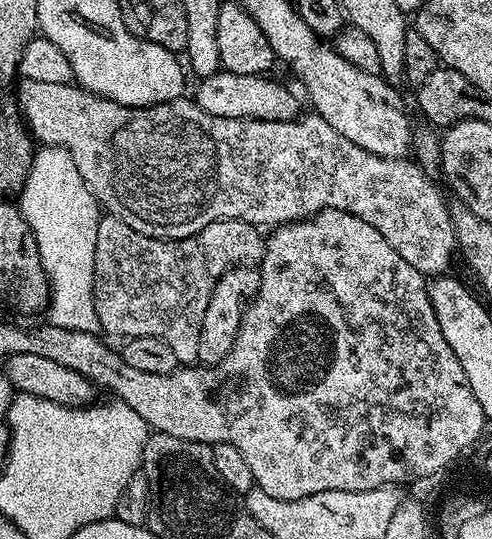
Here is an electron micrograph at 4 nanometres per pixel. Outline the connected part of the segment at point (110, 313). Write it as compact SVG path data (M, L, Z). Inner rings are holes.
M35 36L30 43L24 48L22 59L18 65L18 74L21 77L26 77L22 83L19 81L18 86L18 106L22 109L20 113L21 121L24 123L27 130L30 131L30 137L34 139L35 143L42 146L59 146L64 148L72 156L72 160L76 160L76 168L80 171L80 176L84 180L84 184L88 184L88 188L94 193L95 200L98 201L99 207L103 211L106 210L114 218L106 218L106 216L99 217L98 227L96 228L96 252L94 253L94 311L98 317L99 327L104 331L107 330L110 334L115 334L118 340L125 340L128 338L139 338L140 336L152 336L156 340L164 340L164 344L168 344L168 348L172 348L172 352L176 352L176 360L180 364L194 364L198 362L198 353L200 352L200 324L204 320L204 311L208 308L208 300L212 300L212 288L216 288L216 284L220 280L220 276L224 276L224 272L228 272L233 266L240 266L243 264L258 264L261 263L264 252L266 251L266 238L254 226L266 226L265 228L273 228L275 226L282 226L286 222L299 222L301 218L310 218L314 214L320 213L322 210L343 210L352 216L360 216L364 220L368 220L368 224L372 224L372 228L376 228L376 232L380 232L380 236L384 236L384 240L388 240L388 244L392 244L392 248L396 248L396 252L400 252L400 256L404 256L404 260L408 260L408 264L412 264L412 268L416 268L423 276L442 276L447 273L446 270L450 266L450 261L456 258L456 247L458 240L454 235L454 216L451 207L446 207L446 198L438 191L438 186L433 182L431 175L423 170L418 165L417 161L407 160L406 158L381 158L372 152L368 152L364 148L360 148L356 144L352 144L352 140L346 139L345 136L340 136L340 132L336 132L336 128L332 128L332 124L328 124L328 120L324 120L318 114L313 112L303 113L301 117L292 122L285 122L284 120L256 120L255 118L225 118L224 116L212 116L208 112L204 112L198 107L197 102L191 100L189 97L183 96L165 102L159 106L125 106L124 104L116 104L107 98L96 96L92 92L83 90L77 84L71 84L70 81L74 77L72 68L68 64L68 56L64 56L64 52L60 52L60 48L56 48L56 44L52 44L52 40Z

